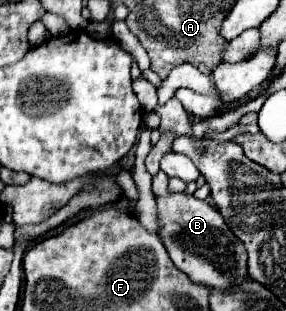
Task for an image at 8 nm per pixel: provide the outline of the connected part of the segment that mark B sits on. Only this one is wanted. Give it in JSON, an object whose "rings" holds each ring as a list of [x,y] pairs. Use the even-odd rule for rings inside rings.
{"rings":[[[160,170],[152,176],[152,190],[158,202],[158,218],[160,218],[160,240],[166,246],[174,266],[182,270],[194,284],[202,284],[210,290],[220,292],[236,292],[248,280],[246,268],[246,248],[232,234],[226,222],[216,214],[216,208],[208,202],[196,200],[194,196],[186,196],[182,192],[168,192],[168,176]]]}

